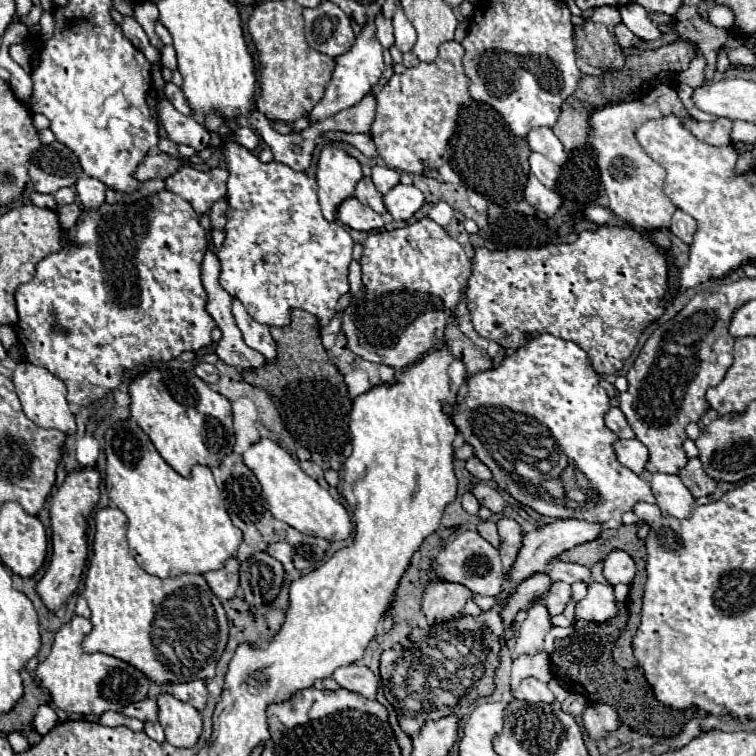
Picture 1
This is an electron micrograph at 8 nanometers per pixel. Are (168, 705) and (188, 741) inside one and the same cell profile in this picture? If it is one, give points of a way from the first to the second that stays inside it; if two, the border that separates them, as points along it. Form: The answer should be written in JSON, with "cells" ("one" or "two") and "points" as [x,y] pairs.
{"cells":"one","points":[[165,711]]}

